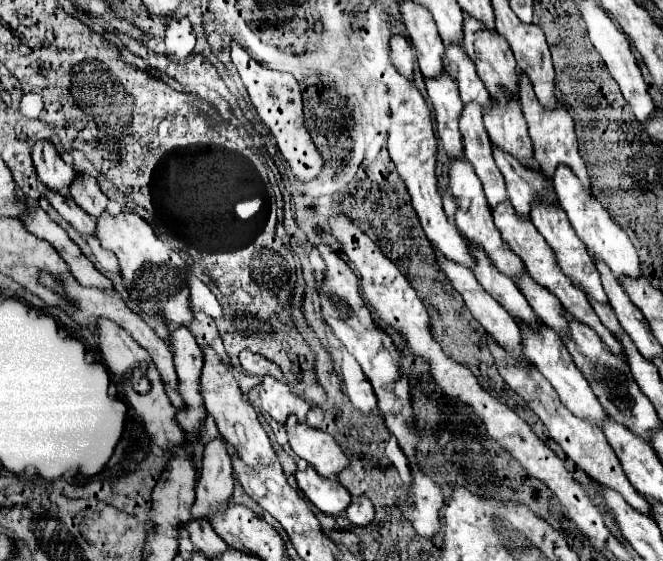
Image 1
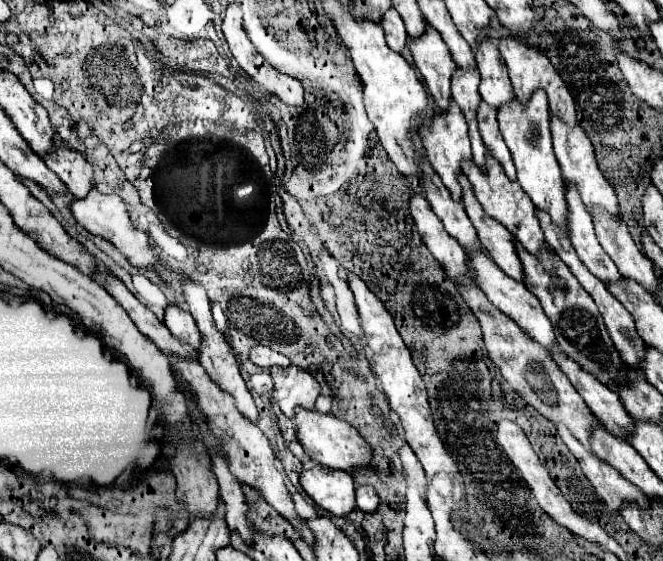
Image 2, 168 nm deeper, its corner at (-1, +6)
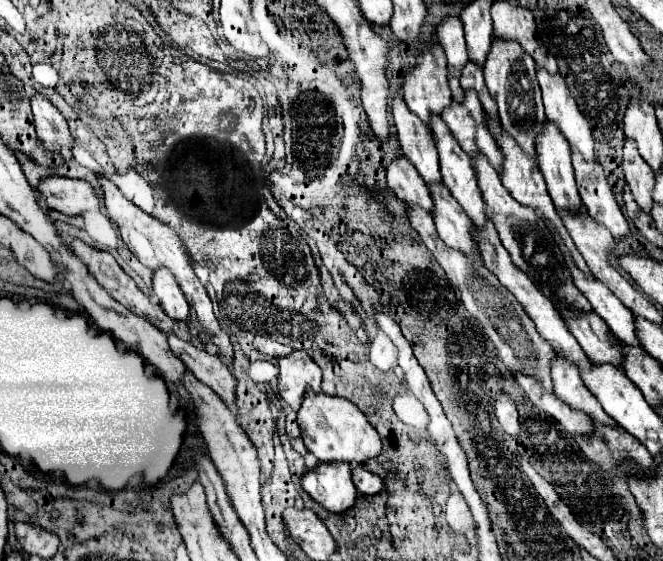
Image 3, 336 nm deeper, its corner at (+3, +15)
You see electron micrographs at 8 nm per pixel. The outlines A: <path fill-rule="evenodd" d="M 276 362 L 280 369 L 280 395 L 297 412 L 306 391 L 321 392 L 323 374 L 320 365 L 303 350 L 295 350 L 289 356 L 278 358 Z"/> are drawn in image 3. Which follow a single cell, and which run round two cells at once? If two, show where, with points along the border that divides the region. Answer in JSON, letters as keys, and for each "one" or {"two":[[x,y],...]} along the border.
{"A":"one"}

